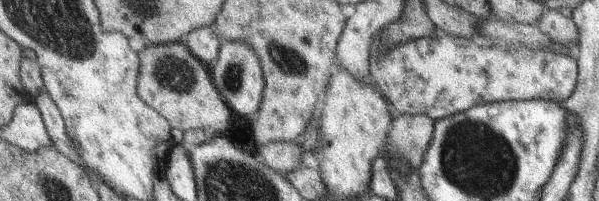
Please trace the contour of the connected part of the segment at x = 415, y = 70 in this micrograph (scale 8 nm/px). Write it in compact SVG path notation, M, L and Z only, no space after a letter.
M377 30L372 35L370 41L370 54L369 54L369 71L372 80L375 81L376 85L381 94L390 102L390 105L397 113L401 114L417 114L422 116L429 116L429 119L433 121L442 120L457 111L465 111L467 107L475 107L475 105L481 105L481 103L491 103L491 101L511 101L511 99L533 99L533 100L557 100L563 101L568 97L571 97L575 84L579 80L579 64L575 56L571 54L564 54L563 52L553 52L551 50L532 50L526 47L515 48L515 49L495 49L495 47L479 47L475 45L473 41L469 39L461 39L461 37L455 37L451 34L439 35L439 32L433 33L431 36L423 36L422 38L407 40L401 42L399 46L393 46L390 50L386 50L382 46L382 35L385 31Z

